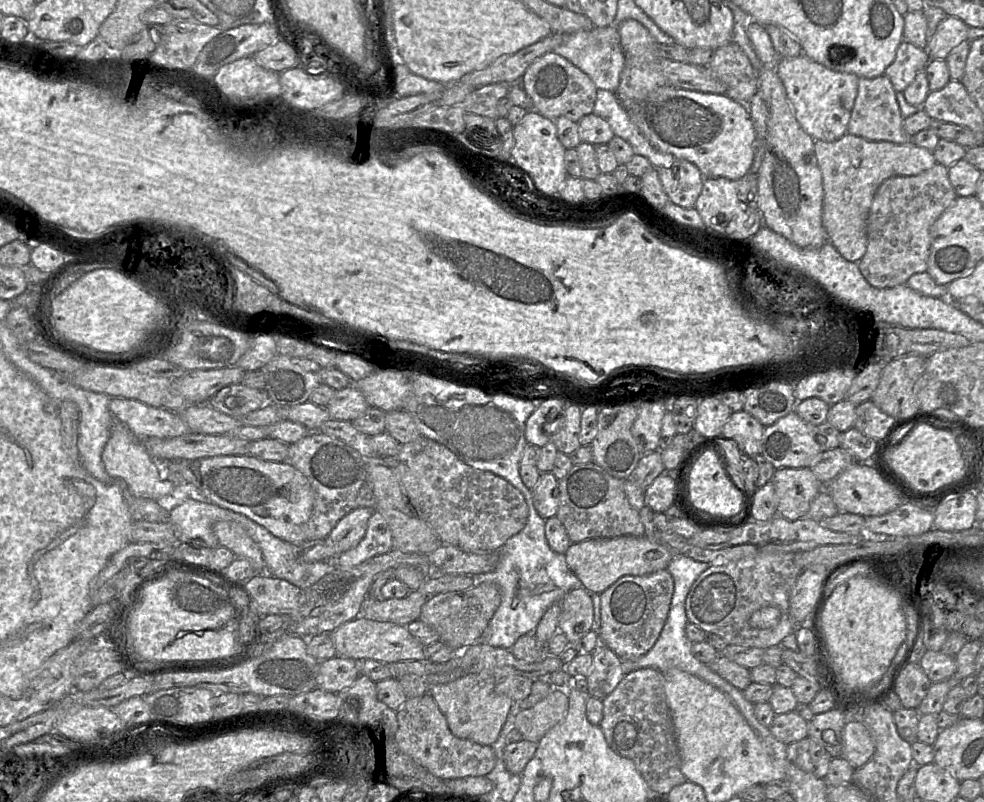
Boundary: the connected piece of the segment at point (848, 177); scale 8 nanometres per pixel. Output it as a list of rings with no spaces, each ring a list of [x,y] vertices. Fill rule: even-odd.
[[[846,133],[834,142],[814,141],[814,151],[822,174],[822,224],[828,241],[848,261],[858,263],[867,249],[867,218],[879,186],[894,176],[914,176],[937,162],[933,151],[914,143],[871,141]]]

